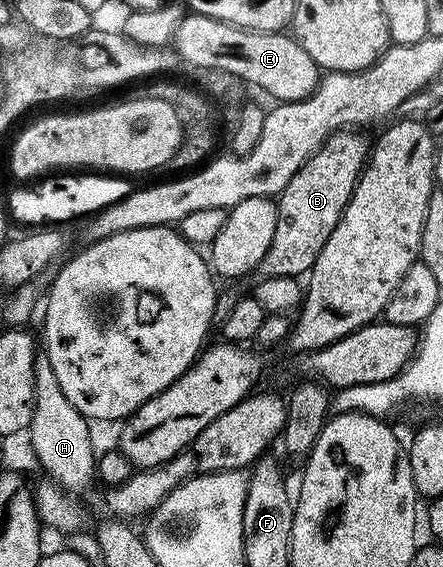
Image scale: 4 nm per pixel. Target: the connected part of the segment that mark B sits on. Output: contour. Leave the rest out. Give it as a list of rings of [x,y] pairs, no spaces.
[[[343,129],[329,135],[322,148],[313,151],[308,161],[296,169],[292,181],[284,185],[276,199],[278,220],[276,233],[272,233],[272,245],[268,245],[268,253],[264,253],[256,268],[259,278],[297,278],[313,269],[320,249],[324,249],[324,241],[332,237],[332,229],[336,229],[366,165],[372,143],[362,135],[365,134],[358,129]]]

